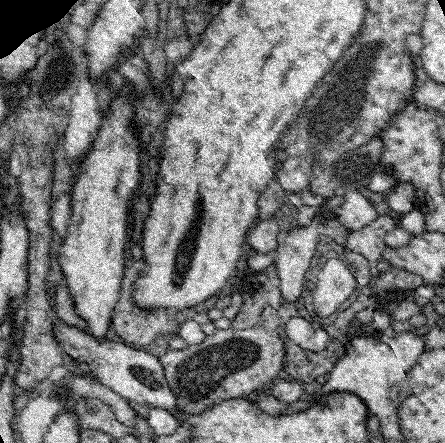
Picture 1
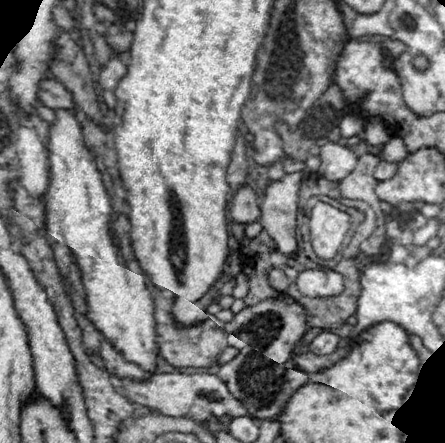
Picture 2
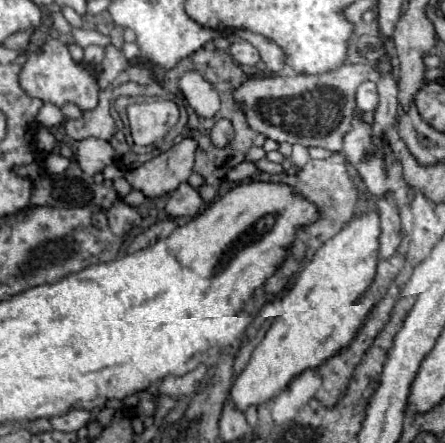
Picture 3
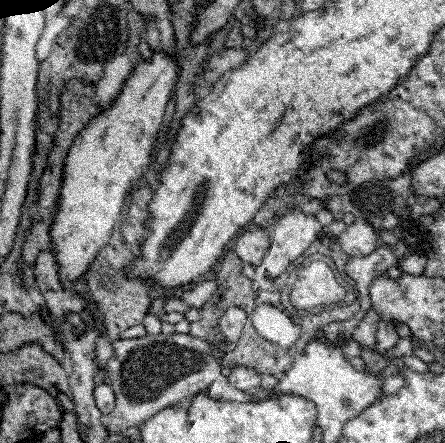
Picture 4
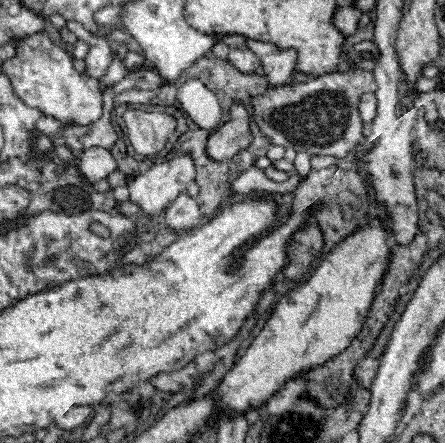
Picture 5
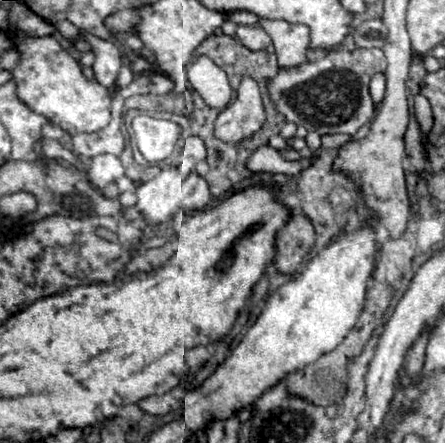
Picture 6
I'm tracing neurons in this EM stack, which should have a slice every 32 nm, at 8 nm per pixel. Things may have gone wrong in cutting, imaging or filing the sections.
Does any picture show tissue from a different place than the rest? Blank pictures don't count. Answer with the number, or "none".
none

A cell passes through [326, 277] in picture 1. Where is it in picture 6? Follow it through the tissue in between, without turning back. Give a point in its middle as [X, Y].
[156, 137]

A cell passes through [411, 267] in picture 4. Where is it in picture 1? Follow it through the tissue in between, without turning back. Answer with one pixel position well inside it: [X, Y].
[412, 221]

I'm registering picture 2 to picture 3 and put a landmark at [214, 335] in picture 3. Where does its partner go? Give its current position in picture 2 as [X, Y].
[130, 131]

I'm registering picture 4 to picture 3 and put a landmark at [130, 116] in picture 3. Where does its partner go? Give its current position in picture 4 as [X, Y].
[335, 287]

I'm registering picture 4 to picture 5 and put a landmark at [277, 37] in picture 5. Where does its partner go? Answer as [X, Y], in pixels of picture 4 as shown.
[219, 410]

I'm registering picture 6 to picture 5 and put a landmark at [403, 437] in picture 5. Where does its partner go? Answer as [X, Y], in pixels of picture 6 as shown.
[395, 432]

